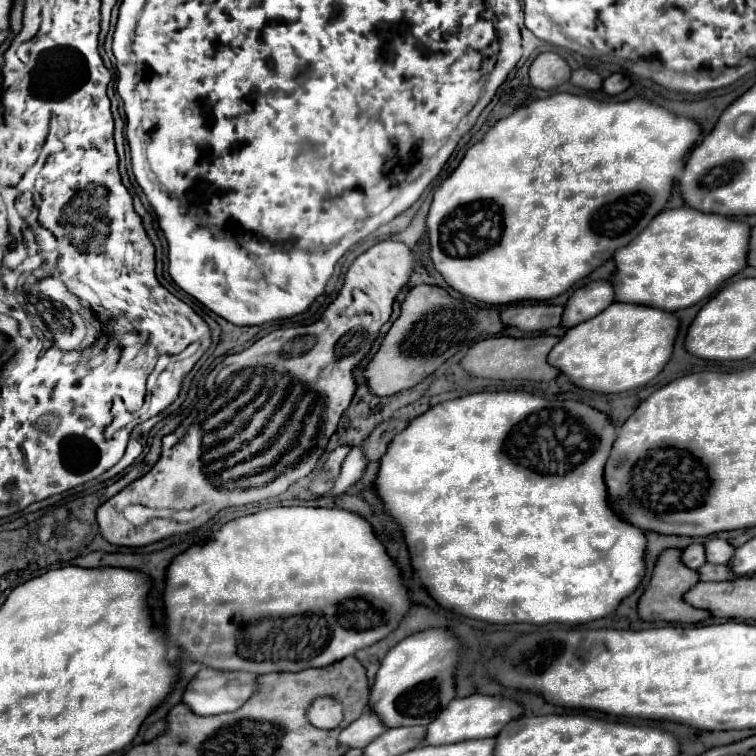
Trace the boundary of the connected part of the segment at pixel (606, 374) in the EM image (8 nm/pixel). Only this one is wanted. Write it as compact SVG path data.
M614 303L606 307L602 313L584 321L564 333L560 343L550 351L550 365L558 367L564 375L568 375L578 387L588 391L602 393L620 393L628 389L636 389L652 381L670 361L674 353L674 343L678 337L680 321L674 313L666 313L662 309L650 309L648 305L630 305L630 303Z

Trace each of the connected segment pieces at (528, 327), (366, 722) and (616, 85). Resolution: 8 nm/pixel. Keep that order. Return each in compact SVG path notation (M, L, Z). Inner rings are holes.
M530 303L530 305L508 305L502 309L500 319L506 325L524 329L524 331L546 331L556 327L562 321L564 305L546 305L546 303Z
M366 711L354 723L350 723L340 733L340 743L348 747L366 747L370 741L380 737L386 731L386 725L374 711Z
M614 73L614 75L610 75L610 77L604 81L604 91L606 91L608 95L618 95L618 93L622 93L628 85L630 85L630 79L628 79L626 75Z

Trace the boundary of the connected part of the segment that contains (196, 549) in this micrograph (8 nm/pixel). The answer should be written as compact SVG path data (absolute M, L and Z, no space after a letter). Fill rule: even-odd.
M274 507L274 509L258 511L254 515L238 517L226 523L220 531L212 535L208 543L194 545L172 561L172 565L168 567L164 603L166 603L168 631L176 639L176 643L180 645L186 657L206 667L224 669L224 671L248 671L248 673L258 673L258 675L274 673L274 671L304 671L308 667L332 665L388 637L392 631L398 629L400 621L404 619L408 609L414 605L400 567L390 559L384 543L376 537L370 521L360 517L354 511L346 511L338 507L332 507L332 509L328 507Z

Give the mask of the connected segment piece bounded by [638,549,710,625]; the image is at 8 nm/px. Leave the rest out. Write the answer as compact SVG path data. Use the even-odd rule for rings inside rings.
M666 549L658 557L658 563L656 563L656 569L652 573L650 585L648 585L648 589L644 591L644 595L640 597L640 603L638 603L640 619L644 619L644 621L668 621L668 623L694 625L694 623L700 623L700 621L710 617L710 611L696 609L696 607L692 607L692 605L688 605L684 601L684 593L688 589L692 589L700 581L700 573L696 573L690 567L684 567L684 563L680 559L680 553L682 553L680 549Z

